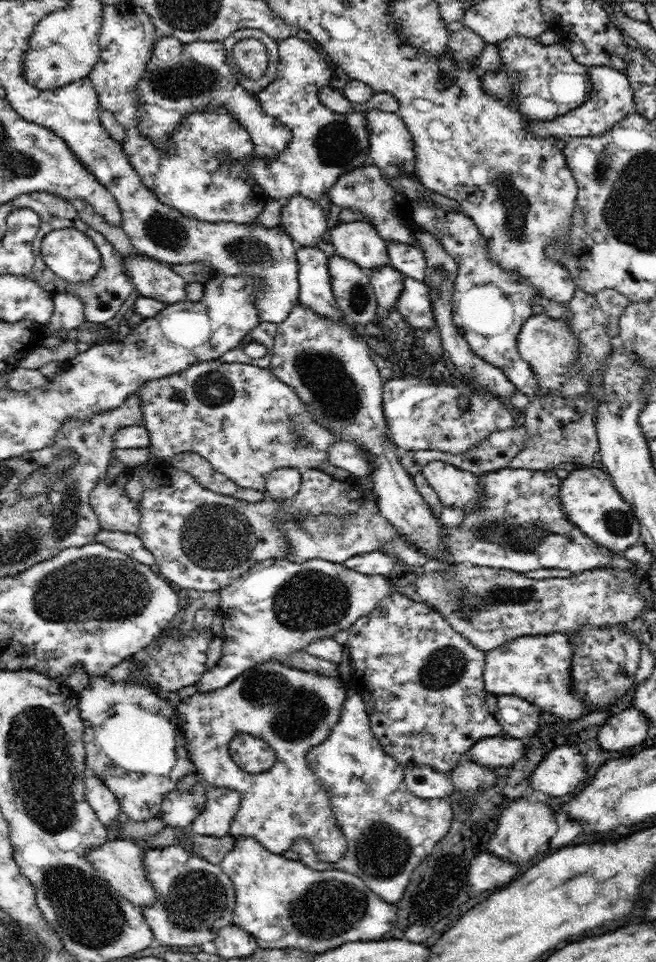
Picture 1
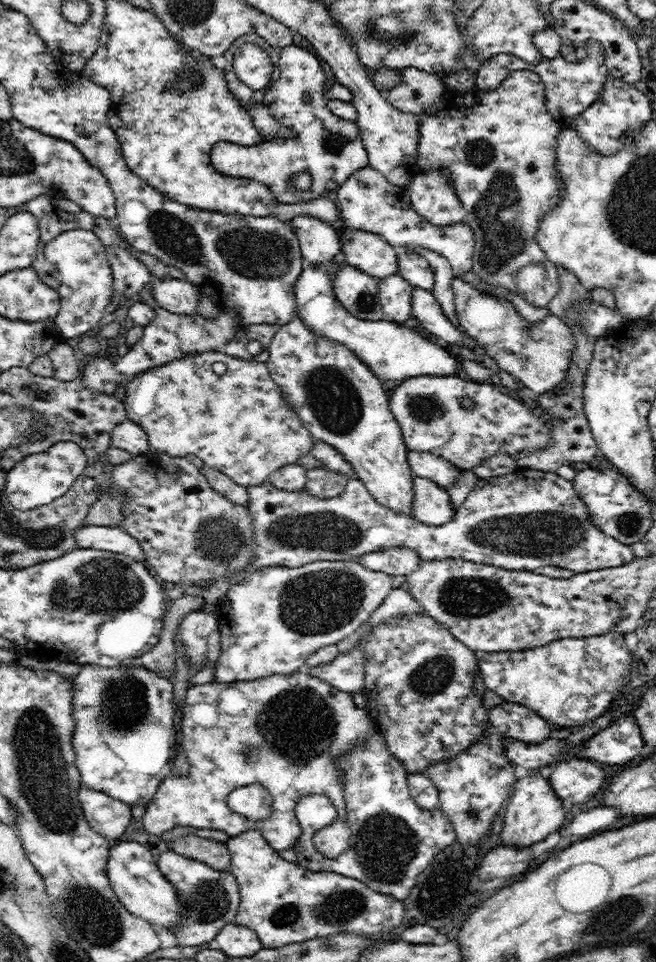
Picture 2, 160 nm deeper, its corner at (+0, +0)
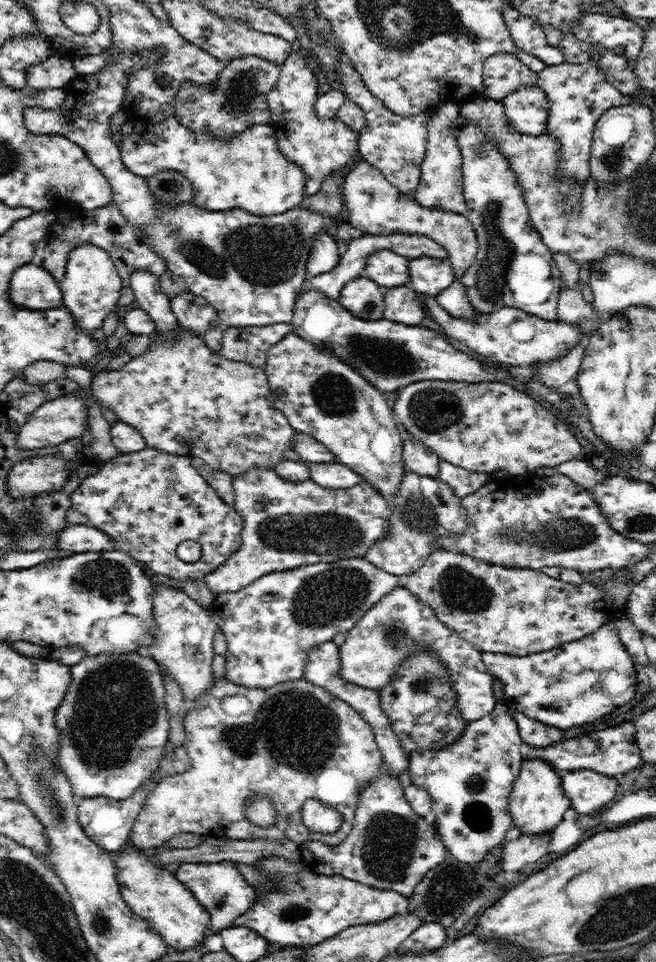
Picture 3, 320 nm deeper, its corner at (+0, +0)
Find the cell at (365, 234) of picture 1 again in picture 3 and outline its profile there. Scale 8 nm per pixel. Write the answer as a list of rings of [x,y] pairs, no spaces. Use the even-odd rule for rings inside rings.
[[[378,250],[366,256],[364,272],[385,290],[409,286],[408,262],[409,259],[391,250]]]

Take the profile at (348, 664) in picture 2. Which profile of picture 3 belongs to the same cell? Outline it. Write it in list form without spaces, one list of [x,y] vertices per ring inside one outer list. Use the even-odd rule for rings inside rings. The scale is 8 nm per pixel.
[[[399,584],[367,610],[362,620],[349,631],[345,642],[339,647],[340,677],[380,692],[380,688],[392,680],[402,660],[416,648],[431,650],[445,666],[456,693],[457,707],[466,722],[478,720],[494,710],[497,702],[492,691],[493,678],[483,663],[483,652],[440,622],[424,601]]]

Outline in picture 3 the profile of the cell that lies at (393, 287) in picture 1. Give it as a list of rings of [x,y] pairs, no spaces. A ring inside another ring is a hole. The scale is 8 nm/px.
[[[396,286],[384,291],[385,311],[383,318],[401,322],[408,326],[418,326],[426,313],[422,310],[419,294],[410,286]]]

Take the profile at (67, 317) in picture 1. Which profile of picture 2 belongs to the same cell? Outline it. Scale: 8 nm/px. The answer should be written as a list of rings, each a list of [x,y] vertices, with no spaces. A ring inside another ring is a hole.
[[[66,230],[42,248],[44,258],[61,276],[58,295],[60,310],[55,321],[60,334],[68,338],[83,336],[107,316],[106,306],[112,299],[112,267],[102,241],[90,230]]]

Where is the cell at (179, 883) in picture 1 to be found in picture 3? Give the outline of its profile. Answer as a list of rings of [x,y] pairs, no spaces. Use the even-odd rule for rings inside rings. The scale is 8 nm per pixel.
[[[223,860],[217,863],[184,862],[175,865],[173,870],[176,878],[188,887],[194,898],[208,911],[210,926],[206,930],[206,936],[232,927],[233,920],[236,920],[240,914],[244,914],[252,902],[256,902],[256,890],[244,880],[242,873],[238,871],[232,861]]]

